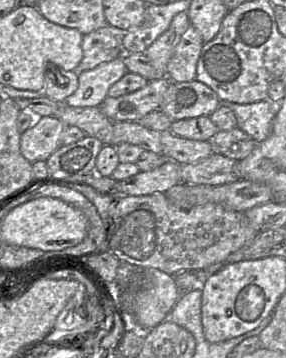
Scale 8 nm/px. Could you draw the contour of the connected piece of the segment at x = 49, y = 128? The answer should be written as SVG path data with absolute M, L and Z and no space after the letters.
M37 116L34 127L21 133L20 151L31 163L46 161L61 145L66 126L56 116Z

